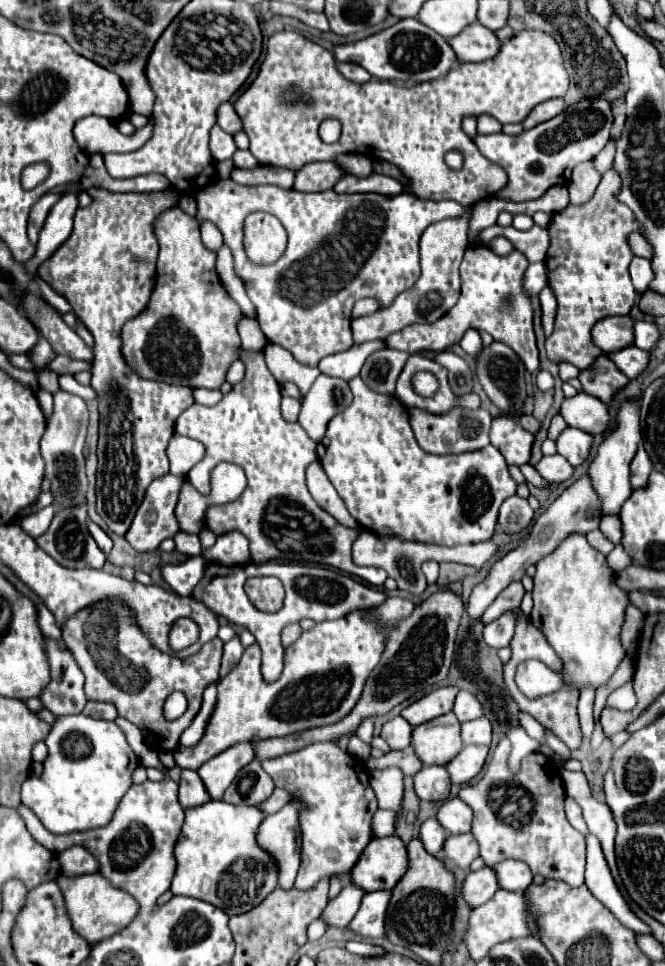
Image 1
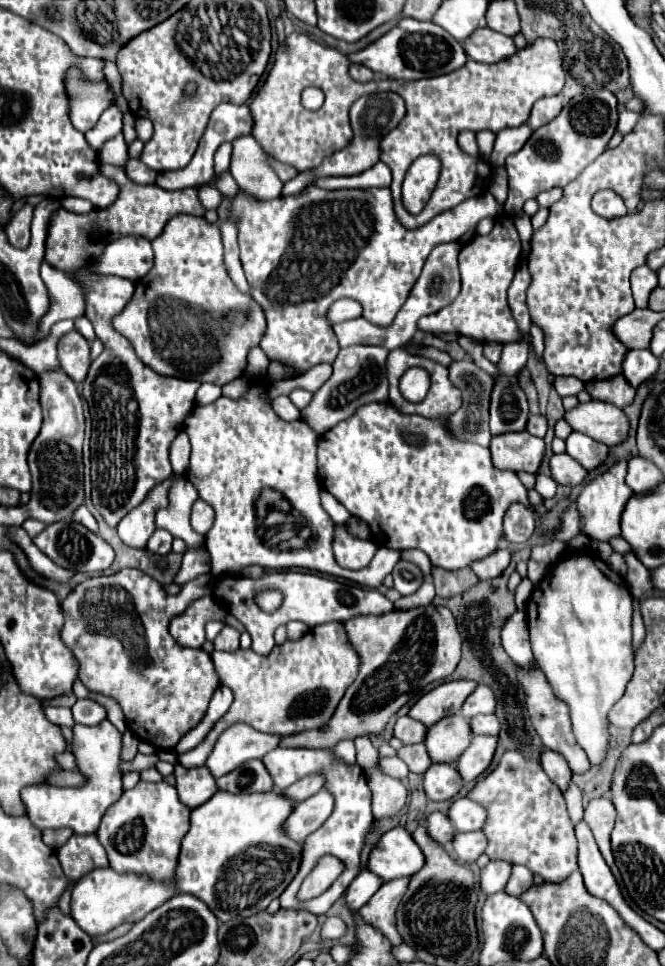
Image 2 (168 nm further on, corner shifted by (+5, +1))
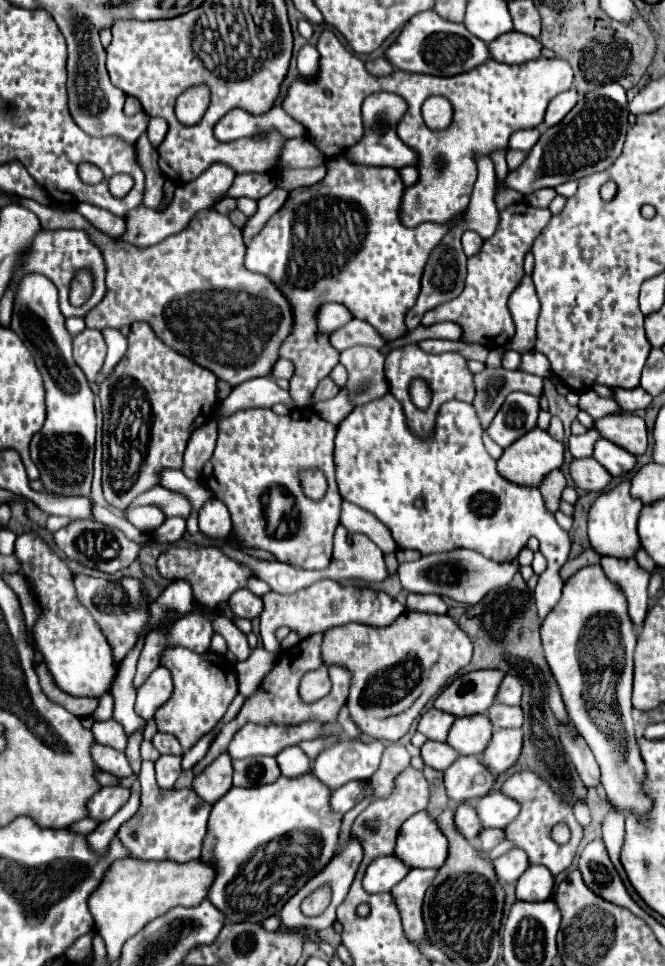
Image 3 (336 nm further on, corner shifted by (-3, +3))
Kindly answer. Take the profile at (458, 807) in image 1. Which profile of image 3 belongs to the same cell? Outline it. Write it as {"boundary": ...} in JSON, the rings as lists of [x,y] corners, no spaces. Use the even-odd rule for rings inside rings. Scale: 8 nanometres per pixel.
{"boundary":[[[491,792],[477,802],[475,810],[483,822],[483,828],[505,828],[519,816],[521,806],[503,792]]]}

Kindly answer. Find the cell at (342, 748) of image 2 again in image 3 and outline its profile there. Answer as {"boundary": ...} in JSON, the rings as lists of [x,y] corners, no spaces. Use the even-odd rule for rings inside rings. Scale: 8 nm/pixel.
{"boundary":[[[339,740],[325,748],[313,762],[313,774],[331,790],[351,780],[369,780],[381,764],[385,744],[373,740],[369,744],[357,740]]]}

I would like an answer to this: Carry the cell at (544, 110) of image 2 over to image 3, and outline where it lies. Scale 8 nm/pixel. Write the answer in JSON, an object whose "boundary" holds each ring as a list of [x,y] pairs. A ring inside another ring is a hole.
{"boundary":[[[573,88],[567,90],[567,92],[561,92],[559,96],[555,96],[551,100],[551,104],[547,106],[543,128],[549,128],[553,124],[559,124],[575,104],[577,104],[577,92]]]}

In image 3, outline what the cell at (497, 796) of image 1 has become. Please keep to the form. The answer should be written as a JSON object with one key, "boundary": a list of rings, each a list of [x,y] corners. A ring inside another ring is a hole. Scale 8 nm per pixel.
{"boundary":[[[521,770],[517,774],[513,774],[501,788],[503,794],[507,794],[509,798],[517,800],[521,804],[521,814],[517,816],[515,822],[511,822],[505,832],[507,832],[507,840],[513,840],[517,848],[525,850],[529,856],[531,864],[541,864],[547,866],[551,870],[553,876],[561,874],[563,870],[567,870],[577,854],[577,846],[581,842],[583,836],[583,828],[581,824],[575,820],[573,810],[569,804],[565,804],[553,790],[551,786],[541,780],[537,774],[529,772],[529,770]],[[555,824],[567,824],[571,830],[571,840],[567,844],[555,844],[551,838],[551,830]]]}

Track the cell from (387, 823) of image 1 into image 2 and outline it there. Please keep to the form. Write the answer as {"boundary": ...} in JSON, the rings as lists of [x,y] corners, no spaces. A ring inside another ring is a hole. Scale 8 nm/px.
{"boundary":[[[373,766],[371,770],[365,770],[365,774],[367,774],[369,788],[373,792],[375,820],[395,816],[405,806],[405,798],[407,798],[407,788],[403,786],[403,782],[381,774],[377,766]]]}

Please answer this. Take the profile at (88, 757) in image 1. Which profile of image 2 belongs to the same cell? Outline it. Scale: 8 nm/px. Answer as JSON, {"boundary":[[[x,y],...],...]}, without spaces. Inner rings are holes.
{"boundary":[[[103,720],[97,726],[75,724],[73,740],[67,744],[69,752],[75,756],[77,772],[85,778],[83,786],[75,788],[57,788],[49,784],[31,784],[21,790],[21,800],[27,810],[29,820],[39,830],[61,830],[69,828],[73,834],[95,834],[105,810],[119,800],[123,794],[121,786],[121,732],[109,722]]]}

